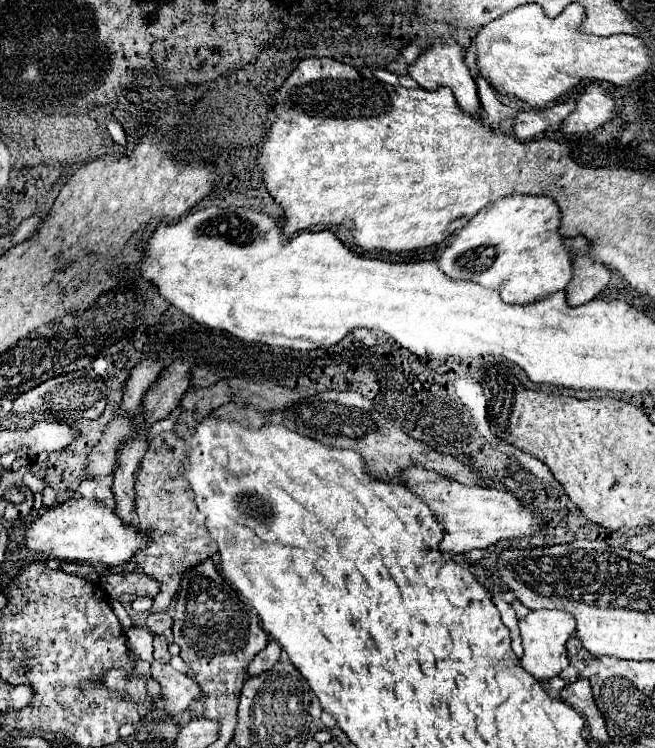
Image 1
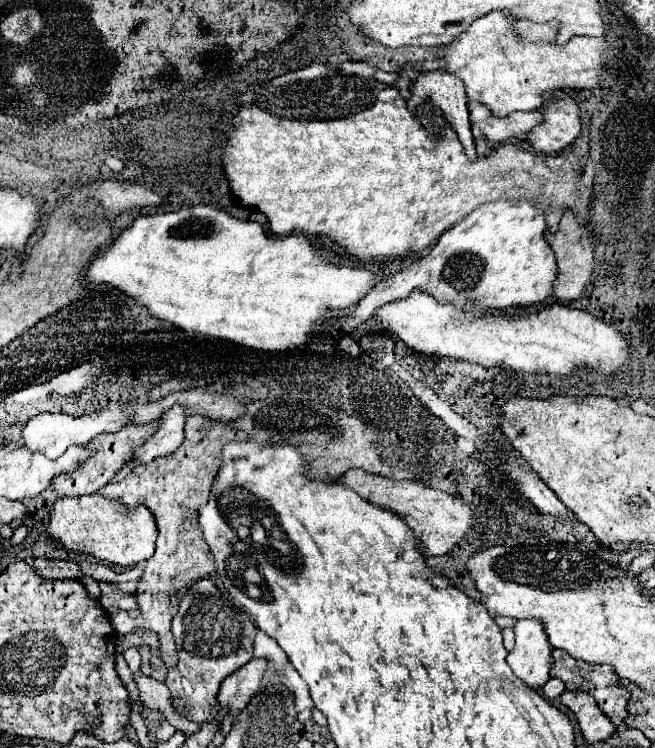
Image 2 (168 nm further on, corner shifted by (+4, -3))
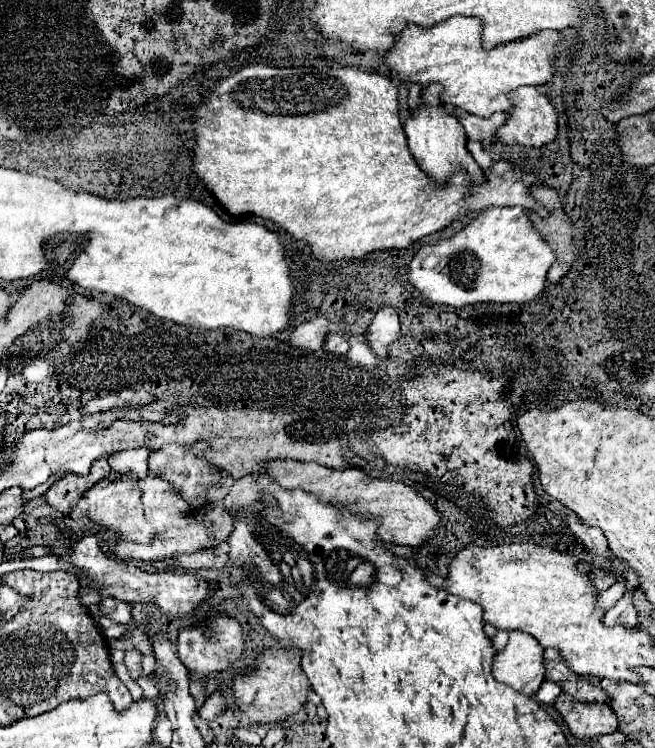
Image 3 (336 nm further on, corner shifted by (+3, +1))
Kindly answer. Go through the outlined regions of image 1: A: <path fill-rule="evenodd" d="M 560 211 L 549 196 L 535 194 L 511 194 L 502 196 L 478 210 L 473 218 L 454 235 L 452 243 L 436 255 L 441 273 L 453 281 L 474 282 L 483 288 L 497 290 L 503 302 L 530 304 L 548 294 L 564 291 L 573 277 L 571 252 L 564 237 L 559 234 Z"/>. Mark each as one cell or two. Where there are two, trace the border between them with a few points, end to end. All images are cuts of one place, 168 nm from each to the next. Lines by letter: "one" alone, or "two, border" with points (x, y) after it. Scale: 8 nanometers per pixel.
A: one

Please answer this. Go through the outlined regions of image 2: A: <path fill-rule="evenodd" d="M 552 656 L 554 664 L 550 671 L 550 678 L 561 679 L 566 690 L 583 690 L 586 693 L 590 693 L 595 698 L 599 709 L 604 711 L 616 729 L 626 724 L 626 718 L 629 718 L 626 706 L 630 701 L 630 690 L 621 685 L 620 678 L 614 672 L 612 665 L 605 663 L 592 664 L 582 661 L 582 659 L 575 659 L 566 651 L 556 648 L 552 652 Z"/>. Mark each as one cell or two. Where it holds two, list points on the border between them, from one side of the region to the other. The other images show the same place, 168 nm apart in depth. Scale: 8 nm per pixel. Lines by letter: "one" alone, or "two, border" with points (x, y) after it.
A: one

